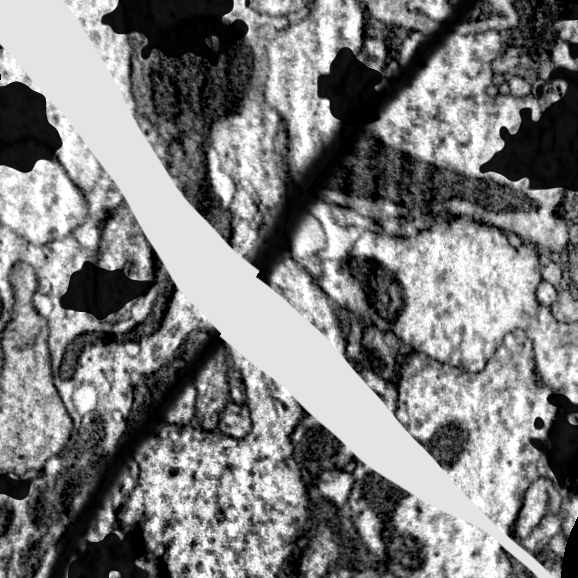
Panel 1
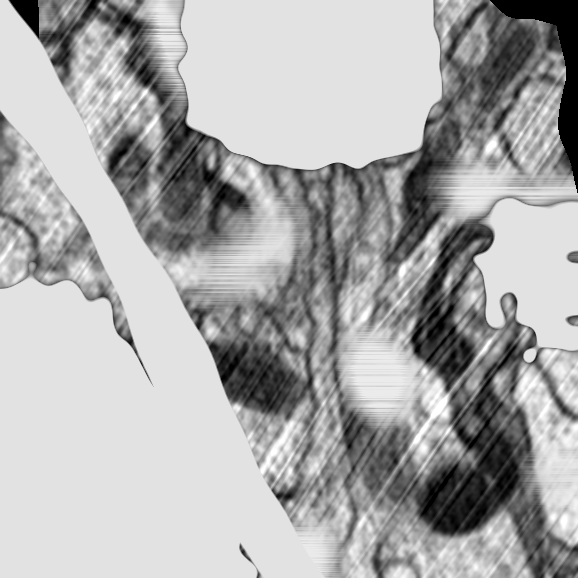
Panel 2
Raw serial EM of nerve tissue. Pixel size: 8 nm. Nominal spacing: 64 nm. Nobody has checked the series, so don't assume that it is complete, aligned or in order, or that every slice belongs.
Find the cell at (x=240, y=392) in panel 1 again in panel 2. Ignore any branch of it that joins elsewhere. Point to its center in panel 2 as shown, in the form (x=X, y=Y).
(x=318, y=195)

